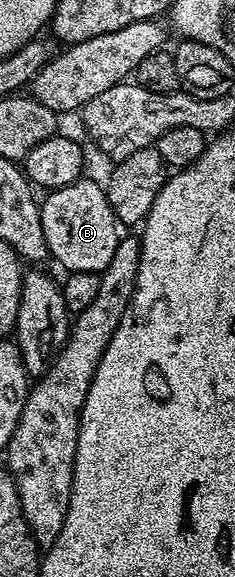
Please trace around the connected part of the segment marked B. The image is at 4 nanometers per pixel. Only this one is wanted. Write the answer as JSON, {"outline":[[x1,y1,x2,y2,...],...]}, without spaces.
{"outline":[[84,177,76,179,71,185,59,187,48,192,40,204,43,237,49,246,50,256,58,259,66,272,103,272,115,257,115,245,119,238,119,220,109,204,106,188,92,183]]}

